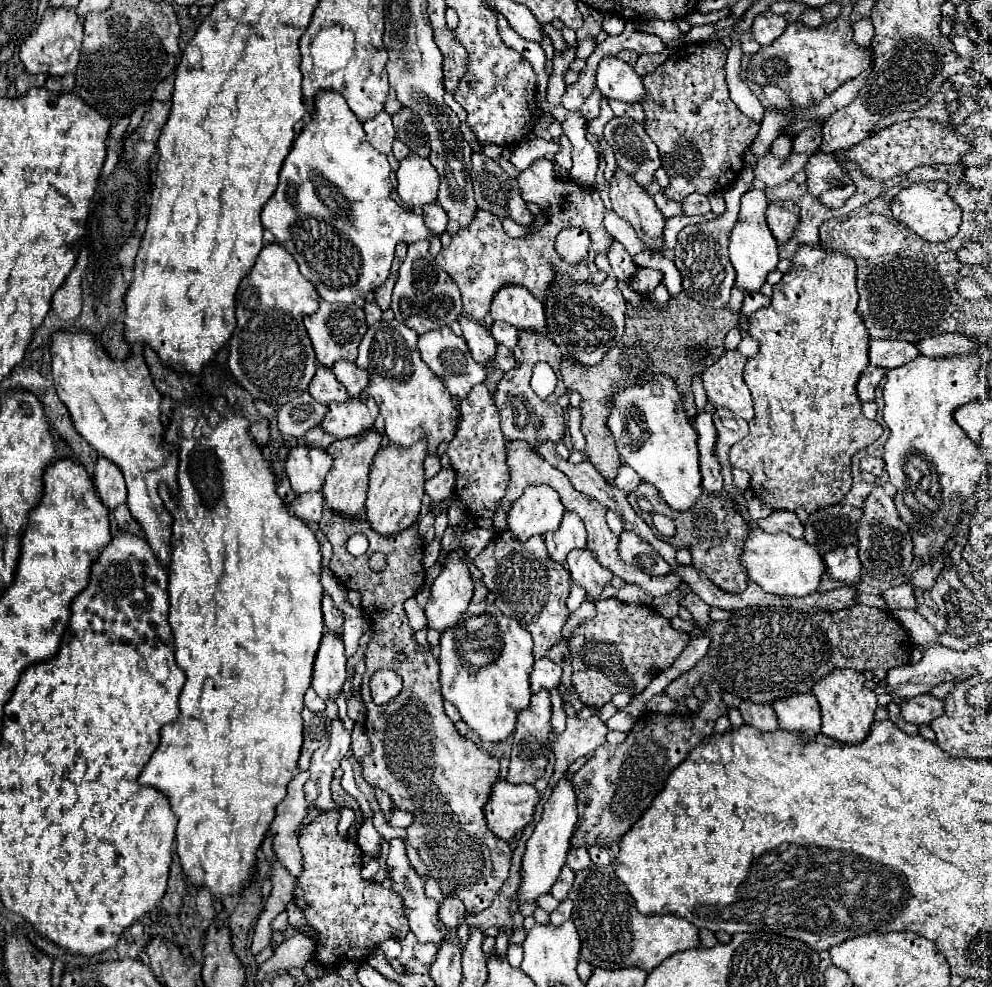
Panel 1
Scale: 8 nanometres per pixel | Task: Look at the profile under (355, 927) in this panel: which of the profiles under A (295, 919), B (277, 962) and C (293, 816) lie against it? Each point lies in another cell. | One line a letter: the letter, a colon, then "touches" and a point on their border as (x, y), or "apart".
A: touches (302, 915)
B: touches (313, 944)
C: touches (301, 855)

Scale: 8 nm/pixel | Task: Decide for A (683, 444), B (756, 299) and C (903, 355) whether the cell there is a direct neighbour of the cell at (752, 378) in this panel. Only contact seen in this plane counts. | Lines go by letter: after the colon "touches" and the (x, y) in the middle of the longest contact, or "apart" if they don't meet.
A: apart
B: touches (760, 308)
C: touches (867, 351)

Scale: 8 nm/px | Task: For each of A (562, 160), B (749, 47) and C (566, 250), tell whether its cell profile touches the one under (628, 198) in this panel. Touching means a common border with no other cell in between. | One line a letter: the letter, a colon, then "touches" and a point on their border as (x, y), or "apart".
A: apart
B: apart
C: apart

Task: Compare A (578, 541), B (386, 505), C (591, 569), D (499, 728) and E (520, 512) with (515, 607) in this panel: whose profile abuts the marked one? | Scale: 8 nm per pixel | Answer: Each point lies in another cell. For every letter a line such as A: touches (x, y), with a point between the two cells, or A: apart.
A: touches (549, 556)
B: apart
C: touches (569, 574)
D: touches (521, 625)
E: touches (524, 541)

